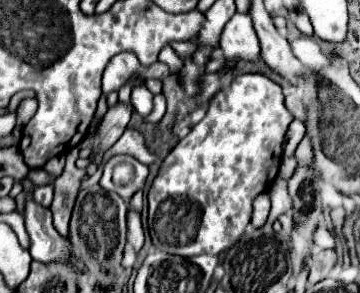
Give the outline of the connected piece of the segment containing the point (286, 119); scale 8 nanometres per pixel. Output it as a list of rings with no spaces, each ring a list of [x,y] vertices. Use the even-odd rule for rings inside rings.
[[[261,73],[235,75],[231,85],[215,93],[205,117],[195,123],[171,153],[163,159],[159,173],[149,189],[149,235],[153,245],[171,255],[193,257],[201,253],[219,255],[237,241],[251,221],[251,203],[277,177],[281,145],[293,115],[285,107],[281,87]]]

